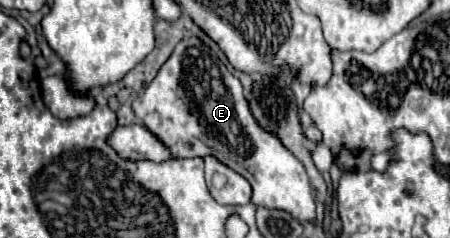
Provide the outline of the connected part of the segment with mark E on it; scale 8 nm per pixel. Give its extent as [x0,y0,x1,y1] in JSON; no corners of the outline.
[132,38,316,222]

